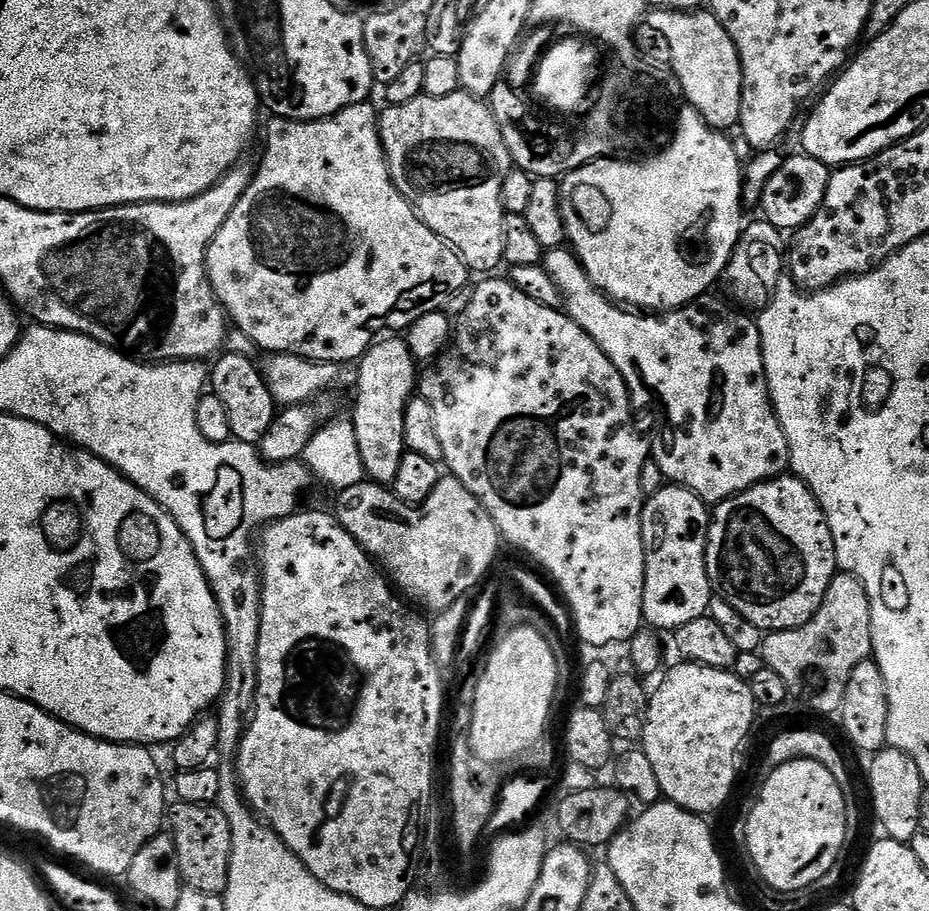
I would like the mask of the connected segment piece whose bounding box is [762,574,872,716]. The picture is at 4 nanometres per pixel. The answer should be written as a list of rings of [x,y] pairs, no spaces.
[[[838,574],[826,590],[822,606],[801,628],[770,632],[762,645],[763,663],[786,682],[789,697],[809,704],[816,712],[828,716],[839,713],[844,701],[844,683],[858,662],[872,656],[870,602],[858,578]]]

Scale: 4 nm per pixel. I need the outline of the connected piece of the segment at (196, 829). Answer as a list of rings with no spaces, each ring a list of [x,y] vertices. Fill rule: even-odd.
[[[173,803],[170,808],[170,835],[178,852],[181,881],[202,894],[221,895],[228,885],[228,867],[232,853],[232,831],[226,814],[218,806]]]

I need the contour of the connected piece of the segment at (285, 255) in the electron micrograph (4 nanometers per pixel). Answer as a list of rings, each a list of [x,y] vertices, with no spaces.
[[[371,103],[355,104],[324,120],[286,120],[283,118],[269,119],[268,137],[264,140],[264,157],[260,160],[260,168],[255,169],[250,186],[242,198],[238,198],[238,206],[222,222],[222,230],[210,242],[208,247],[208,277],[210,286],[218,298],[231,323],[246,338],[250,338],[253,345],[261,348],[265,354],[296,355],[303,359],[318,363],[344,366],[347,360],[359,361],[371,344],[381,339],[382,334],[389,328],[389,333],[400,334],[409,328],[422,314],[441,311],[444,303],[455,292],[469,287],[470,273],[467,266],[460,261],[460,255],[430,226],[420,220],[419,214],[412,209],[412,204],[392,181],[388,169],[388,160],[384,156],[384,147],[380,141],[380,126],[377,109],[371,108]]]

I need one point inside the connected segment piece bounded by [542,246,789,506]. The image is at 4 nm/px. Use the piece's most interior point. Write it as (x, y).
(700, 370)

